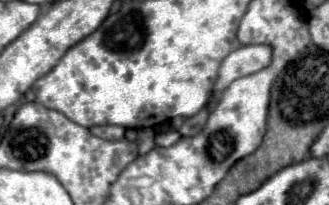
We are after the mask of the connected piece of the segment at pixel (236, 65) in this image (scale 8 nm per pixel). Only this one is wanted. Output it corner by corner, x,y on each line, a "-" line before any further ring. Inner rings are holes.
250,44
250,46
236,48
220,64
218,80
214,84
214,96
218,98
232,80
254,74
254,72
270,66
270,62
272,62
272,46

